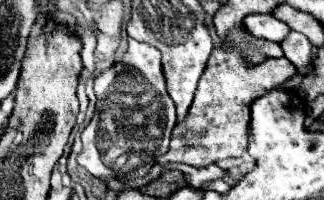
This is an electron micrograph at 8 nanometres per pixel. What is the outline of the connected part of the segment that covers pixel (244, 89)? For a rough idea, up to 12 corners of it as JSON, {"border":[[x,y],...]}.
{"border":[[279,42],[249,66],[213,50],[161,164],[209,166],[249,146],[251,104],[304,76]]}

